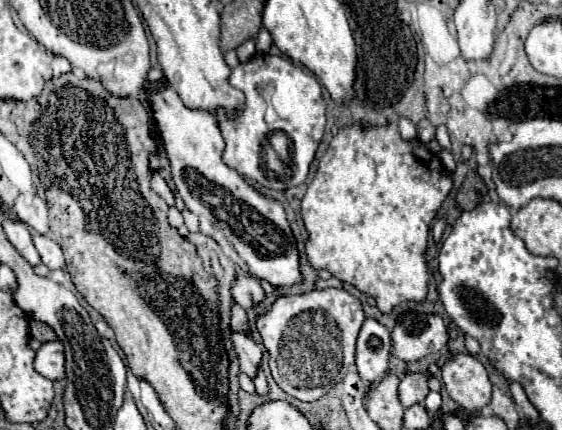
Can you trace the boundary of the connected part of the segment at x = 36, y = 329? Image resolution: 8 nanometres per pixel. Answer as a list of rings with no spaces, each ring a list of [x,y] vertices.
[[[31,319],[29,321],[29,333],[31,333],[31,337],[33,339],[37,339],[37,341],[55,341],[57,339],[57,335],[53,333],[53,329],[49,327],[49,325],[45,325],[45,323],[39,323],[39,321],[35,321],[35,319]]]

